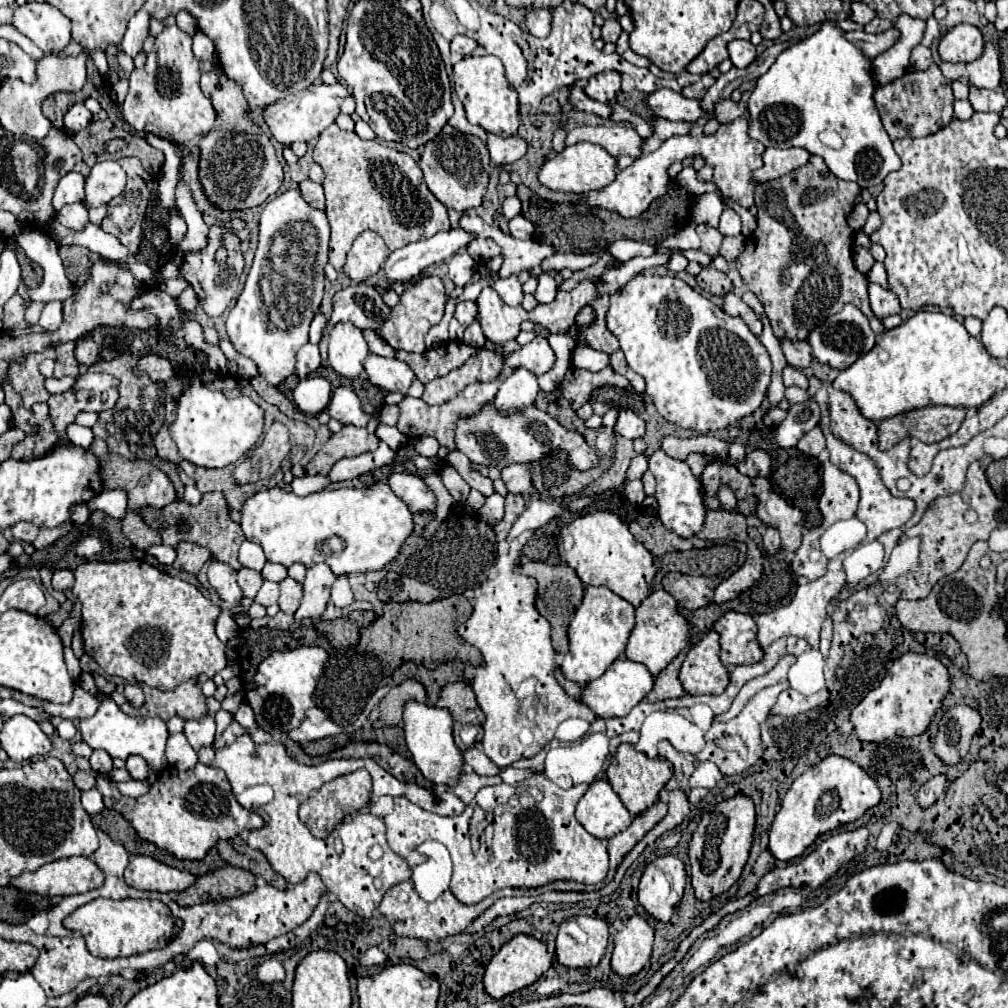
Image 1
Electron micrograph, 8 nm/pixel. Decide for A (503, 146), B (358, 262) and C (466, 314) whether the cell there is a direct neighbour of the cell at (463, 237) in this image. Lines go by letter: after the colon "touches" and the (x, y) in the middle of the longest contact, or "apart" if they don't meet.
A: apart
B: touches (385, 259)
C: apart

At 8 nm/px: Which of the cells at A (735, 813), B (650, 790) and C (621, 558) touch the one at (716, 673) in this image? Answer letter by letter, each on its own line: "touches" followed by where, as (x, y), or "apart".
A: apart
B: apart
C: apart

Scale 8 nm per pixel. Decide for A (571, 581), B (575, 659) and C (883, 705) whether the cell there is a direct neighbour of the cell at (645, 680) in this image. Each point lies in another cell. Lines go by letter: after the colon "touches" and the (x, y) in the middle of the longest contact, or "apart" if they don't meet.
A: apart
B: touches (604, 672)
C: apart

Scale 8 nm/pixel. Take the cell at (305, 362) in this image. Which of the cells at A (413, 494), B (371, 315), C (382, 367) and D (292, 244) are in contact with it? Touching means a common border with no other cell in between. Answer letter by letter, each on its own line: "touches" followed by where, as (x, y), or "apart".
A: apart
B: touches (320, 354)
C: apart
D: touches (295, 356)

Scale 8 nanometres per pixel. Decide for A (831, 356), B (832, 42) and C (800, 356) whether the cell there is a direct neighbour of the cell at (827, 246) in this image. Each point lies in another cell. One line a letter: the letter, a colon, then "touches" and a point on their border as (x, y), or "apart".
A: touches (840, 311)
B: touches (834, 173)
C: touches (793, 339)

